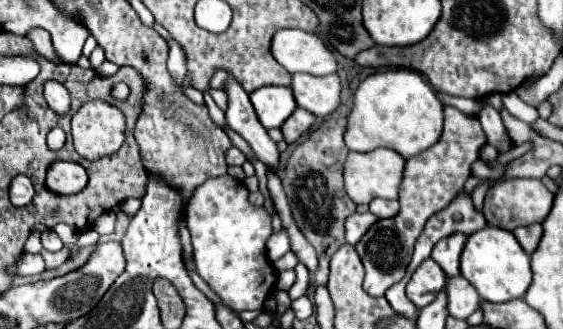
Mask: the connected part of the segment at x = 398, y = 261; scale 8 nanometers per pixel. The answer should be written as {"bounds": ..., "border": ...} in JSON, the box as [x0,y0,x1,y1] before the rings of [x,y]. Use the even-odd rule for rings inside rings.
{"bounds":[357,105,487,297],"border":[[[445,105],[445,129],[441,139],[427,151],[407,159],[405,177],[399,193],[401,211],[393,219],[379,219],[357,243],[357,253],[365,265],[365,291],[371,297],[383,297],[385,291],[403,279],[407,263],[411,261],[413,245],[423,231],[423,225],[433,213],[439,213],[451,203],[451,197],[463,191],[465,181],[471,175],[471,165],[479,159],[487,137],[479,125],[479,119],[465,115],[459,109]]]}

